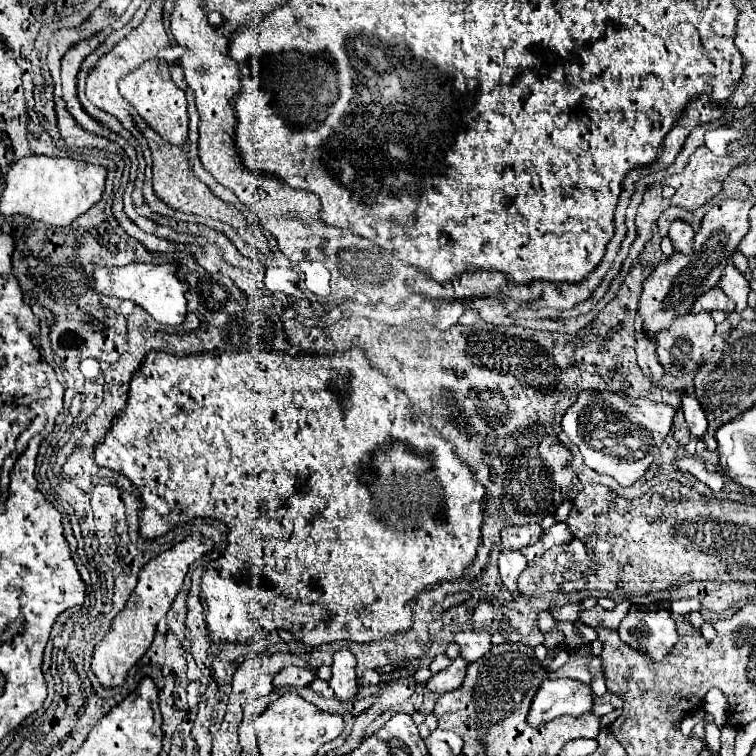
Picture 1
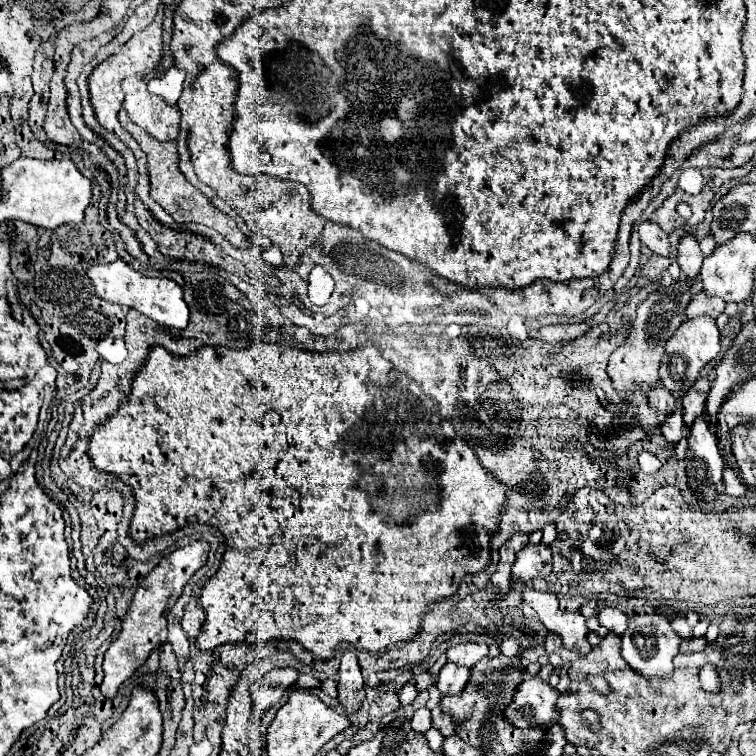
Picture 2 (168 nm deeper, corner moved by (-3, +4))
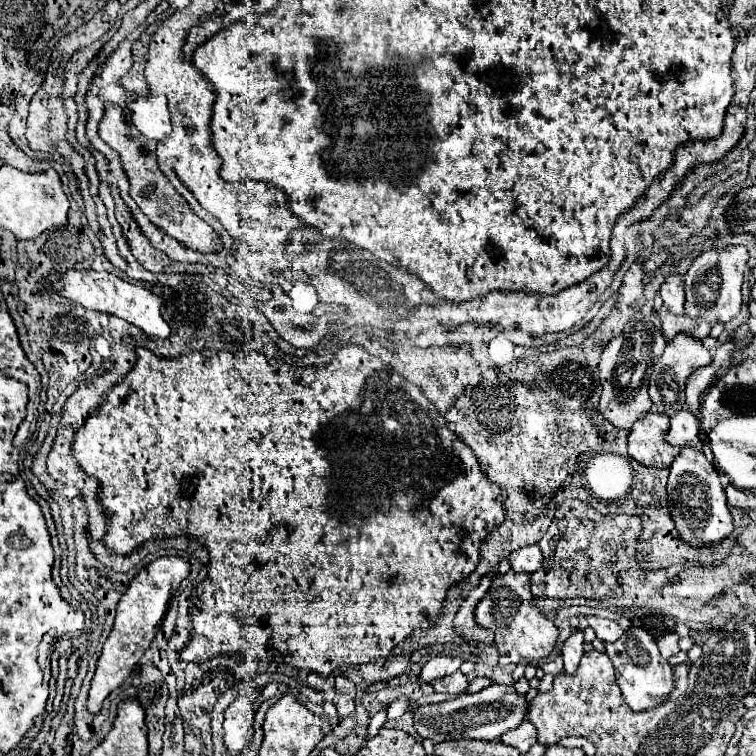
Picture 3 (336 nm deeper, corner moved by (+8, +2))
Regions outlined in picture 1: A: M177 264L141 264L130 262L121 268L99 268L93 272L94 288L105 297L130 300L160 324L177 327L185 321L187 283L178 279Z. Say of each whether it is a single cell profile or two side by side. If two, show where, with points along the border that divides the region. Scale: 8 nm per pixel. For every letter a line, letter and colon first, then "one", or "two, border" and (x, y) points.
A: one

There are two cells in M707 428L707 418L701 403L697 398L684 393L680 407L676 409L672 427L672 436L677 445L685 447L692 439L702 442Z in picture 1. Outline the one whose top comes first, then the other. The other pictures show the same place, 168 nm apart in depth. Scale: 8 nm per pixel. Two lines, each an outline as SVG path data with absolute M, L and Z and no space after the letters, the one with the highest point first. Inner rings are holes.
M684 393L680 408L683 409L684 418L691 431L692 439L702 442L703 436L707 432L708 423L701 403L697 398L691 398L688 393Z
M680 407L676 409L672 427L672 436L674 436L679 447L685 447L692 440L692 434L685 421L683 409Z

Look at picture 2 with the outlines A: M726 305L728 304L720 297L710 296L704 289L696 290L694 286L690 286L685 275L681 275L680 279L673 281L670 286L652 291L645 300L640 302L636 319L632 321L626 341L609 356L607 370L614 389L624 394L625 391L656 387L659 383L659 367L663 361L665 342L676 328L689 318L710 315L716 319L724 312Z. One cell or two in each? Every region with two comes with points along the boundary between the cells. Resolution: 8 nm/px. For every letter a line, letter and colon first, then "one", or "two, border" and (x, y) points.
A: two, border (696, 290), (685, 307), (684, 313), (687, 318)

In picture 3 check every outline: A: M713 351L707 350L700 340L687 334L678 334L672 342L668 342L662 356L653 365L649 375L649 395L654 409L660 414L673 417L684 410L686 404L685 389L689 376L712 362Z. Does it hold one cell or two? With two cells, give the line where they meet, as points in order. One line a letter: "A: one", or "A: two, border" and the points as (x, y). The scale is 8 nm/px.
A: one

